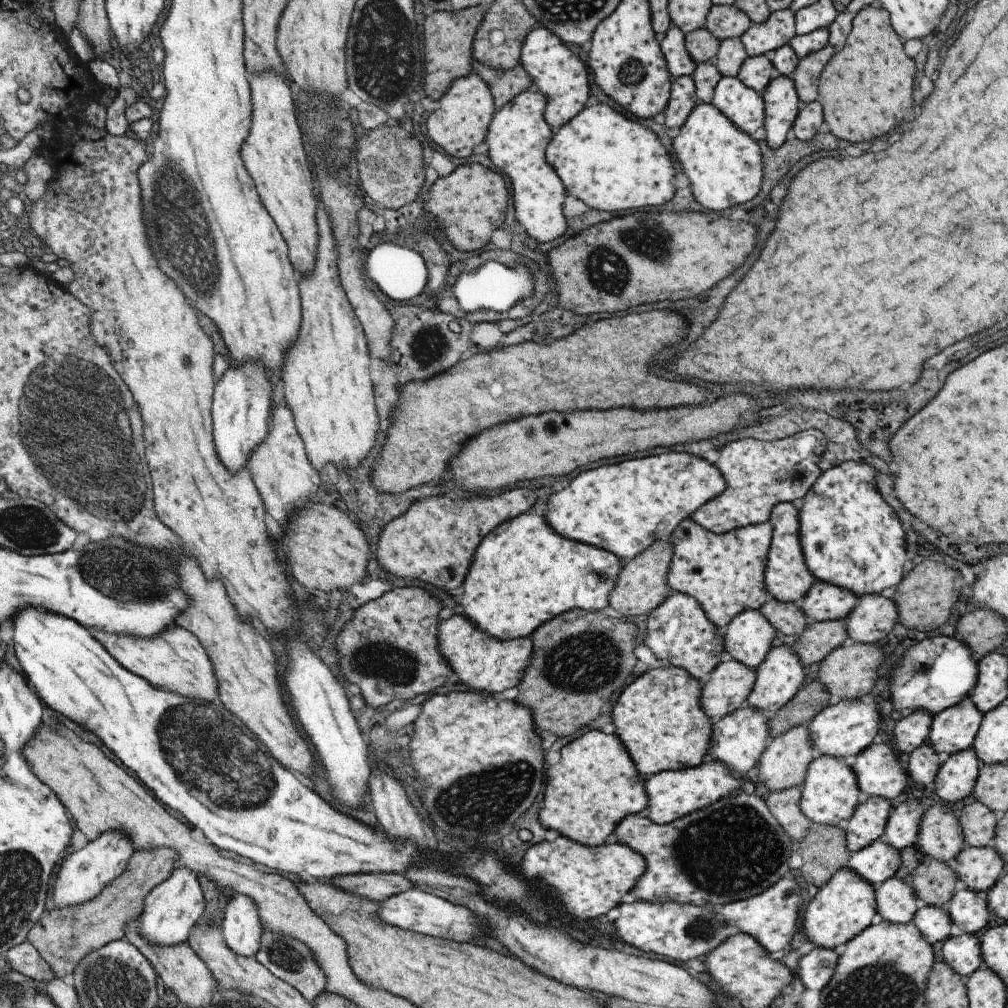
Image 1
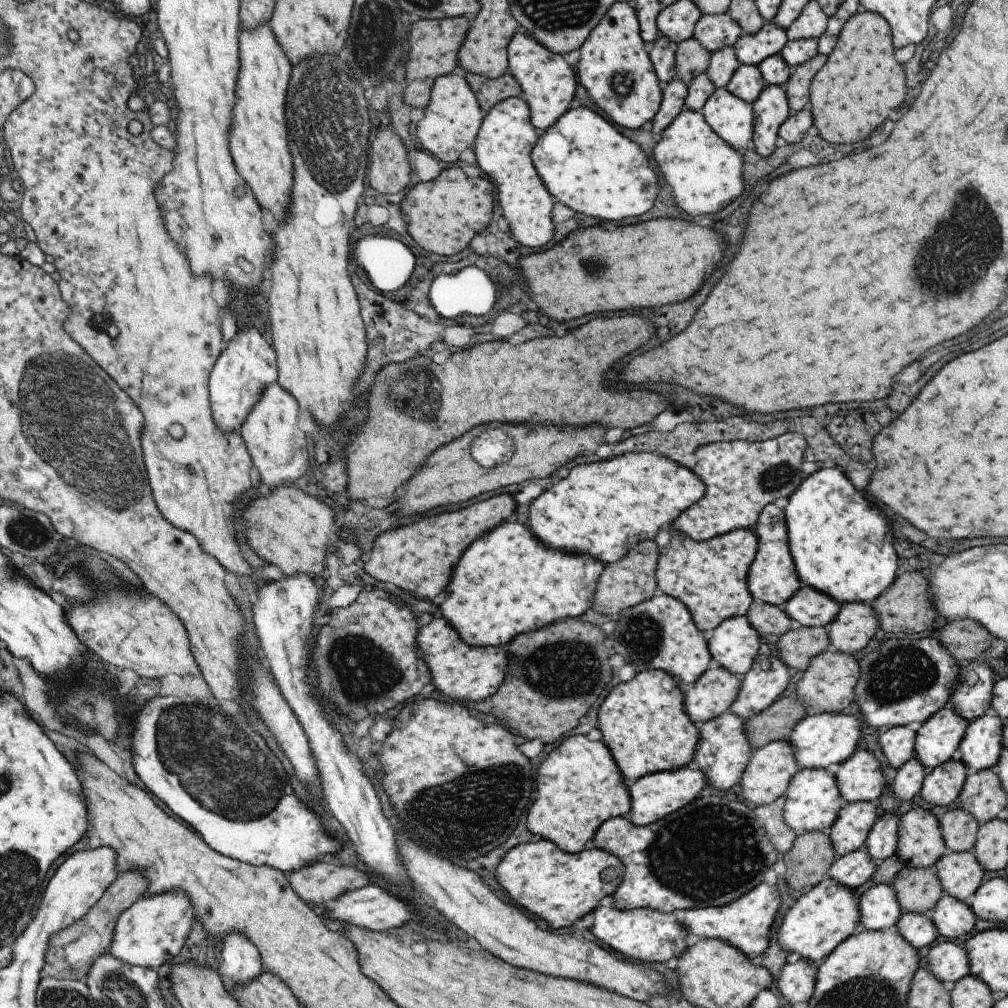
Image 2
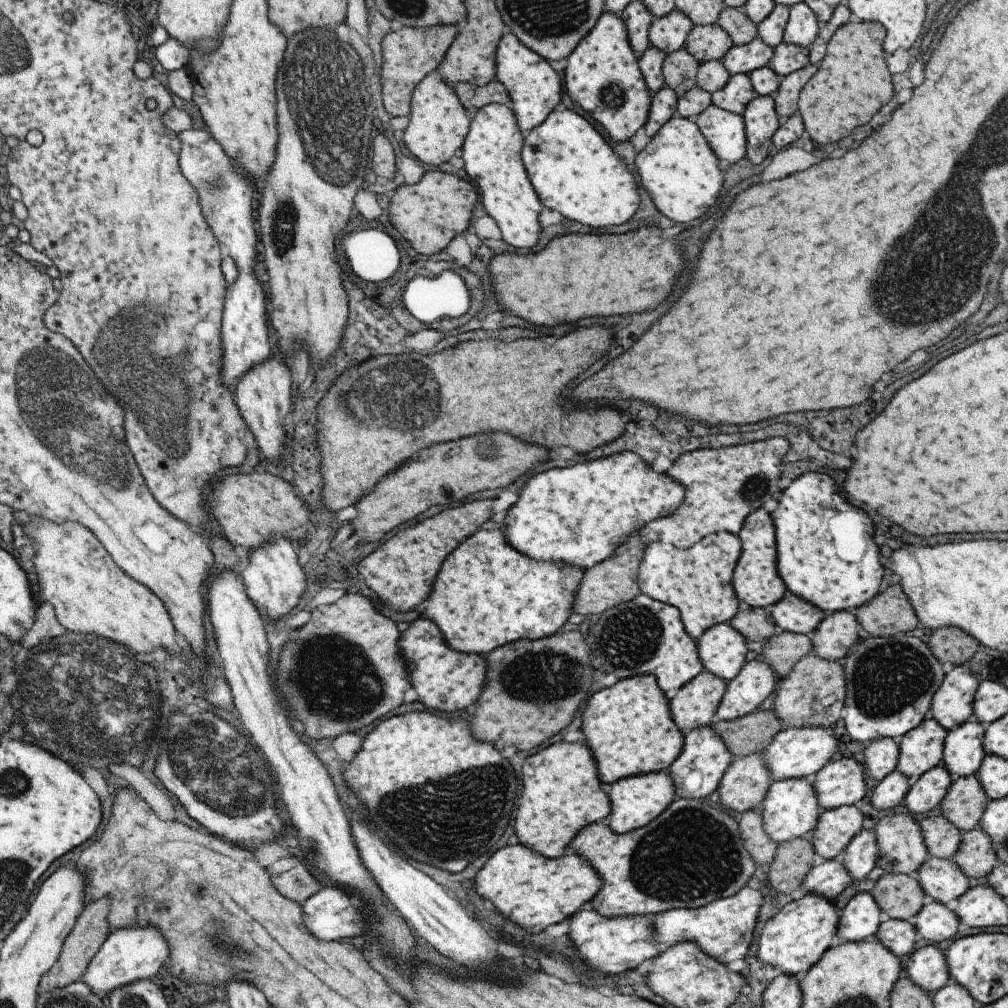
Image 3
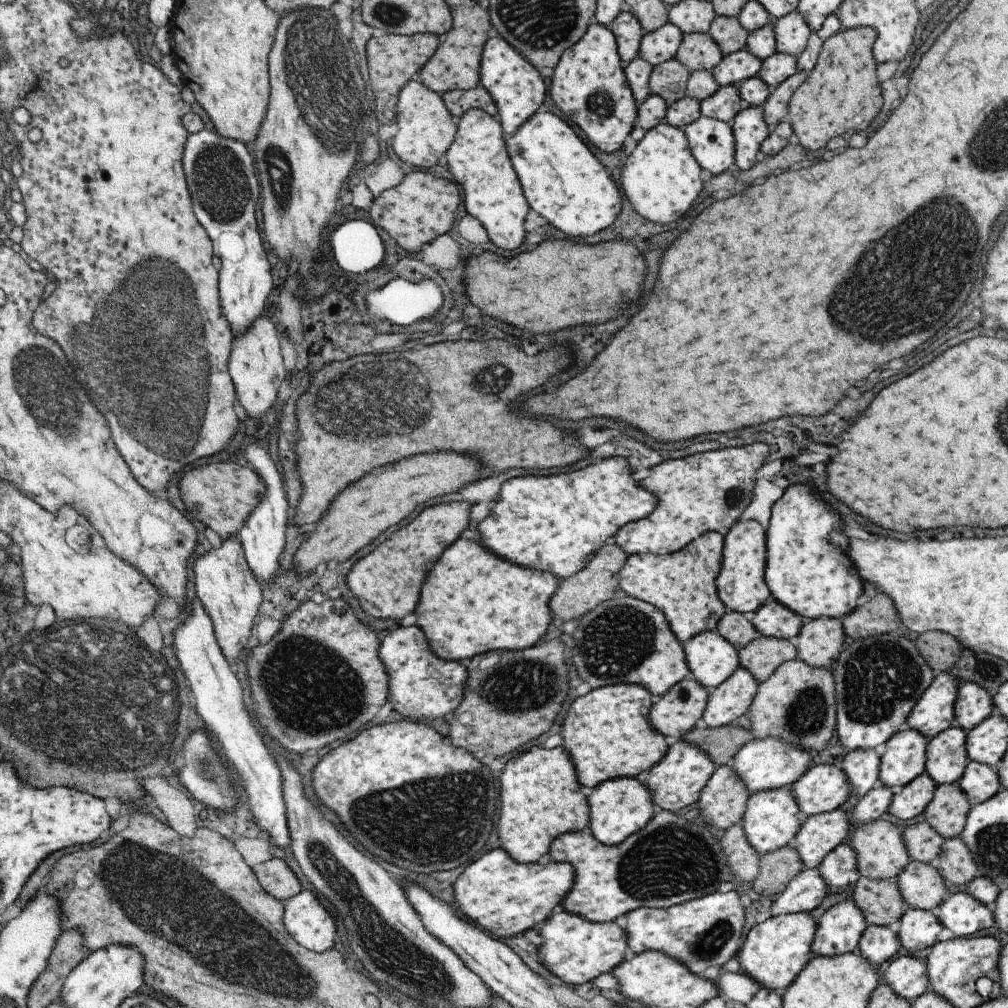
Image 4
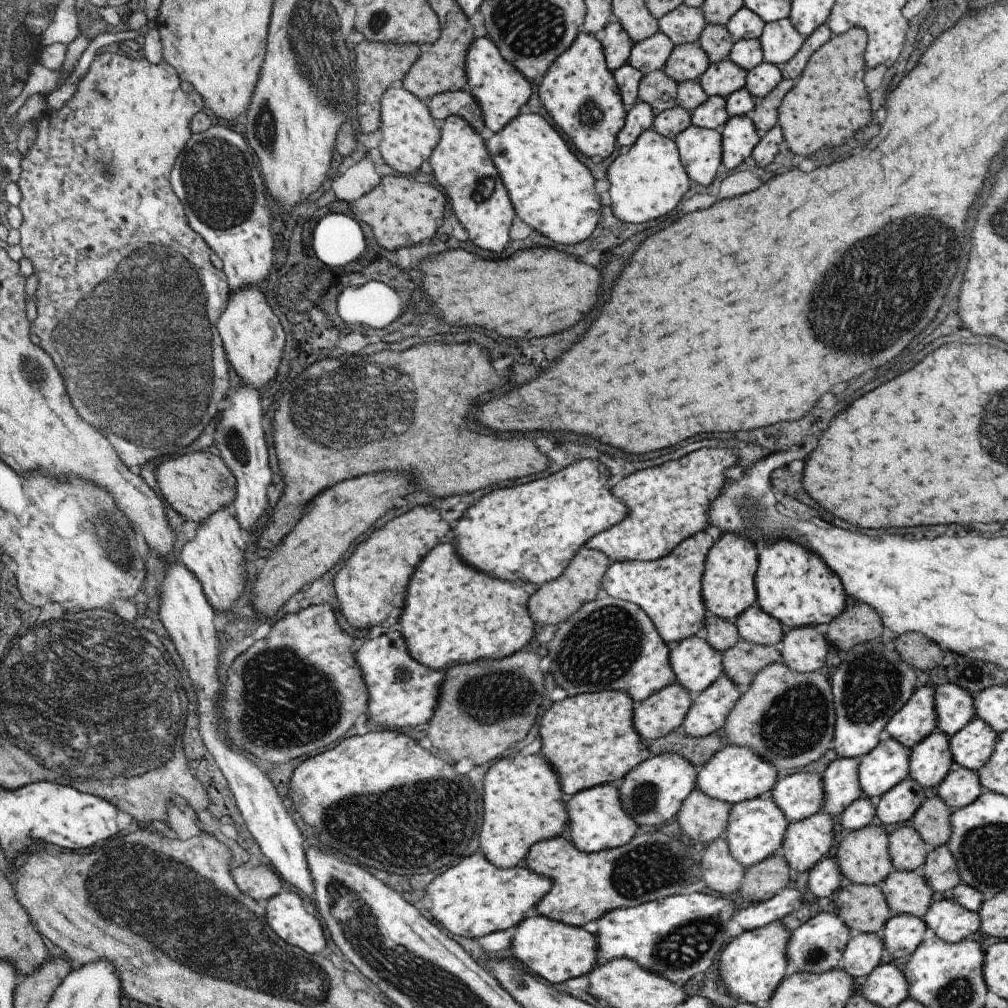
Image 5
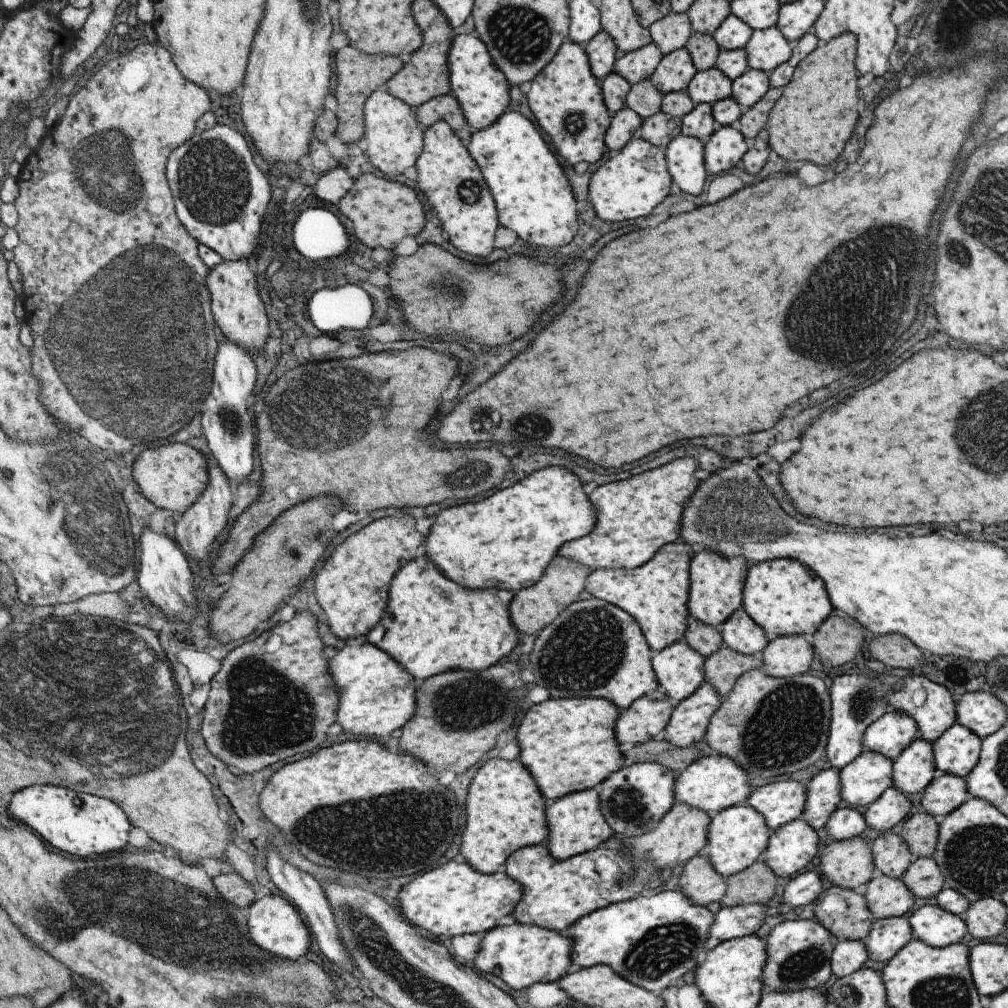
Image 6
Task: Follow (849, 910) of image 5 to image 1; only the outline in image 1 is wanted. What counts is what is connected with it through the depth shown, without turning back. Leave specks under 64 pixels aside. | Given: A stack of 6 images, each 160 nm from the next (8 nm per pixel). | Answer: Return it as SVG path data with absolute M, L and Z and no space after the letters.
M927 856L907 878L919 903L936 907L951 900L957 879L947 863Z

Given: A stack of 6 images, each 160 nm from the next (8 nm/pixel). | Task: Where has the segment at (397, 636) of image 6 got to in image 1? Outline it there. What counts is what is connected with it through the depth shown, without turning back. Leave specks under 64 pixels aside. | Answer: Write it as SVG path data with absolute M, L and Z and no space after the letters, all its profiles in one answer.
M535 510L533 514L529 514L528 511L525 511L524 513L518 514L515 518L502 523L500 522L491 532L487 533L481 539L477 548L475 548L473 562L471 562L468 573L463 579L461 585L461 588L463 588L463 596L457 601L457 604L461 605L461 608L463 608L462 614L474 624L474 627L477 627L494 639L505 640L529 637L539 625L572 608L585 609L586 611L599 611L601 608L607 606L610 590L613 588L618 577L618 572L622 566L622 560L618 560L617 556L611 554L611 552L605 552L605 550L601 550L601 548L593 548L586 544L577 544L577 542L573 542L573 540L559 536L557 532L546 523L546 520L539 516L537 510Z

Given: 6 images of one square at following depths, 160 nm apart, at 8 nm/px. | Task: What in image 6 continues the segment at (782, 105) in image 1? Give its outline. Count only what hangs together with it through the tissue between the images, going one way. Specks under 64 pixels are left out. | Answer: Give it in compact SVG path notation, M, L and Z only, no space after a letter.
M736 125L717 126L704 144L705 170L709 175L729 172L730 168L741 160L749 144Z

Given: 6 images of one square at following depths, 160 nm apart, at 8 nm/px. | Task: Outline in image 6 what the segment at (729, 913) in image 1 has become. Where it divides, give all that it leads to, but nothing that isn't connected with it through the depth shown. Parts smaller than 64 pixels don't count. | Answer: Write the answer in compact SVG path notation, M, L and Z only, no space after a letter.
M662 891L655 896L647 897L635 897L626 901L619 901L603 907L602 909L595 909L588 915L578 918L571 926L569 926L569 939L572 940L572 956L569 957L572 963L578 964L581 967L592 967L593 965L607 965L613 969L622 979L628 980L631 984L636 984L645 990L652 993L661 993L665 988L674 984L674 982L680 976L683 976L685 972L689 972L691 969L695 969L696 966L703 960L707 950L703 948L703 942L710 936L709 927L713 922L714 914L711 914L704 906L694 905L690 903L690 900L681 891Z

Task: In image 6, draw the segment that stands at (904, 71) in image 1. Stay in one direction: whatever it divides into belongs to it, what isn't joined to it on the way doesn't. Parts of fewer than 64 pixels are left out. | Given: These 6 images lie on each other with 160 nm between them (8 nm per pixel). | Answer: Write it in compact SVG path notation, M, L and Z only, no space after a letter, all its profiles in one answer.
M844 32L821 42L797 66L768 114L768 143L785 160L831 164L857 122L856 36Z

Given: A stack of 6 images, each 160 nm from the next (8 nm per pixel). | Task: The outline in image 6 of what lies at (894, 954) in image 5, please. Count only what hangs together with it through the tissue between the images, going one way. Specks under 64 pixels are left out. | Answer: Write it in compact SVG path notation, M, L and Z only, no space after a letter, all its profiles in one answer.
M907 916L885 917L871 923L863 940L868 958L887 962L913 938Z

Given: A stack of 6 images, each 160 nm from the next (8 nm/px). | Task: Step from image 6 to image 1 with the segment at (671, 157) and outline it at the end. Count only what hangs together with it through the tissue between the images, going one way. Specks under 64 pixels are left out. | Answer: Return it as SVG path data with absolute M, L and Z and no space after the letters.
M736 76L720 77L710 103L749 136L764 124L762 95L746 87Z

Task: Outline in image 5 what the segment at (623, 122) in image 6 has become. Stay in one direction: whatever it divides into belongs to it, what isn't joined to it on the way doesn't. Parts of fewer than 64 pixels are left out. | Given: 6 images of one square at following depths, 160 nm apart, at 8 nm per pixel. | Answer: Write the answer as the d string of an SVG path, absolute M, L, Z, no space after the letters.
M636 102L626 111L623 128L616 136L616 144L631 146L644 130L652 126L654 116L654 108L649 103Z

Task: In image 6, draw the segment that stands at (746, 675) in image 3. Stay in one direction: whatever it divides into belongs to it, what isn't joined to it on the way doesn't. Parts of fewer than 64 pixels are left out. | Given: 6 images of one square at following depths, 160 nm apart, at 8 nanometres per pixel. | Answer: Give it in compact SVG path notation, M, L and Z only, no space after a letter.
M701 683L689 696L673 705L660 737L677 748L685 748L703 739L709 719L722 700L713 686Z

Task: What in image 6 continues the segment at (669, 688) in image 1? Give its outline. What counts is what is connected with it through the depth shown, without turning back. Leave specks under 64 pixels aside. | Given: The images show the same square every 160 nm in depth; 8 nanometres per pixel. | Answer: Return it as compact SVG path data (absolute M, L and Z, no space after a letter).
M601 697L549 698L534 704L522 714L522 721L516 733L516 742L520 750L517 760L524 764L530 776L534 778L540 795L543 795L547 802L572 792L596 788L609 774L622 767L623 748L619 746L614 733L614 724L618 716L618 708Z

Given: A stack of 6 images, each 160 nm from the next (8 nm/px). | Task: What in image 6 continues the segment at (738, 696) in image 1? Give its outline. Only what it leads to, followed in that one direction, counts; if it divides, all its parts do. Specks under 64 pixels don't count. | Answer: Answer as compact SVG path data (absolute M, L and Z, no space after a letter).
M640 696L622 710L614 724L620 747L638 745L661 736L670 719L673 704L659 698Z

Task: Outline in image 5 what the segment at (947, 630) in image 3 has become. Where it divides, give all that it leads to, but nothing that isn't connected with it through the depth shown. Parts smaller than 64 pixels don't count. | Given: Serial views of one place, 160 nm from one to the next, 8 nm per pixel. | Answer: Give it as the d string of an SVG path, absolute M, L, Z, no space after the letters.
M901 634L895 640L892 638L891 644L899 652L900 658L919 670L931 670L943 658L943 654L941 654L943 650L921 634Z

